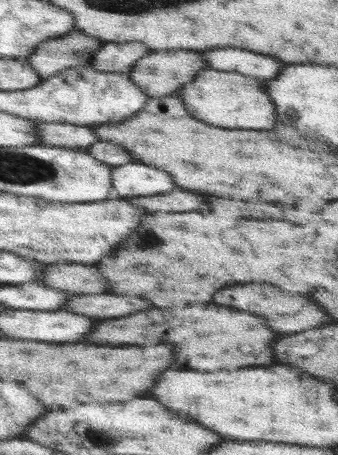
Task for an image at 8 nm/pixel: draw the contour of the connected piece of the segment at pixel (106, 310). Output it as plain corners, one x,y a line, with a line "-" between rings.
112,292
104,294
73,296
61,306
69,312
79,312
87,317
99,316
99,318
121,318
135,312
143,312
153,308
153,304
139,296
115,296

